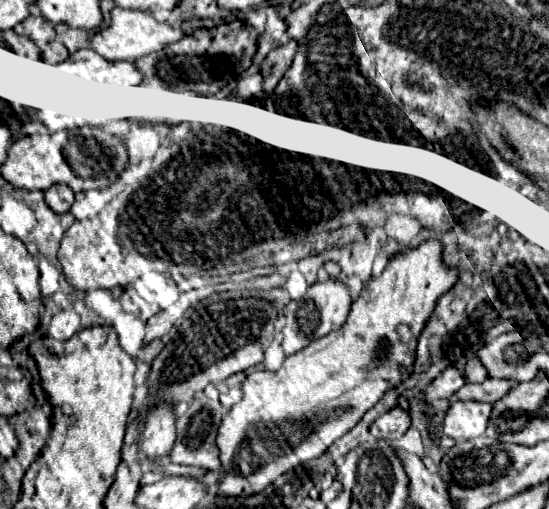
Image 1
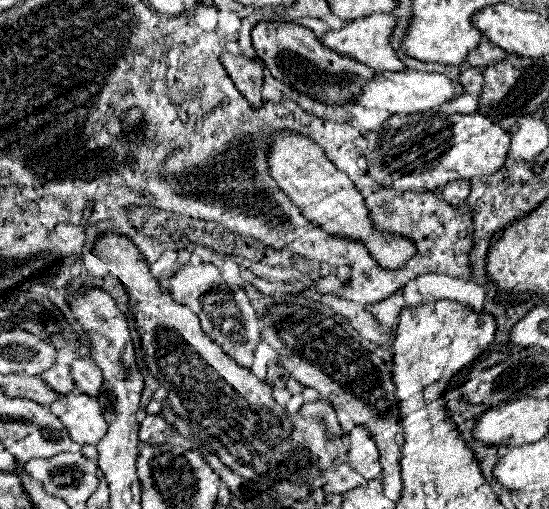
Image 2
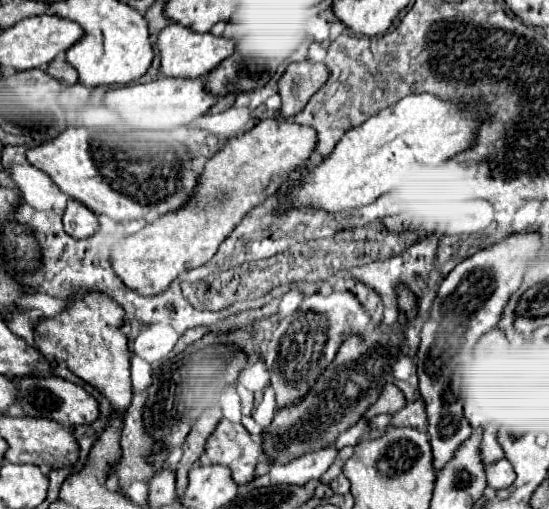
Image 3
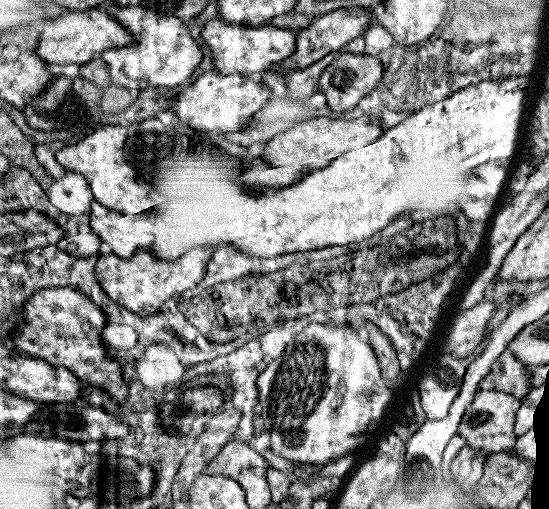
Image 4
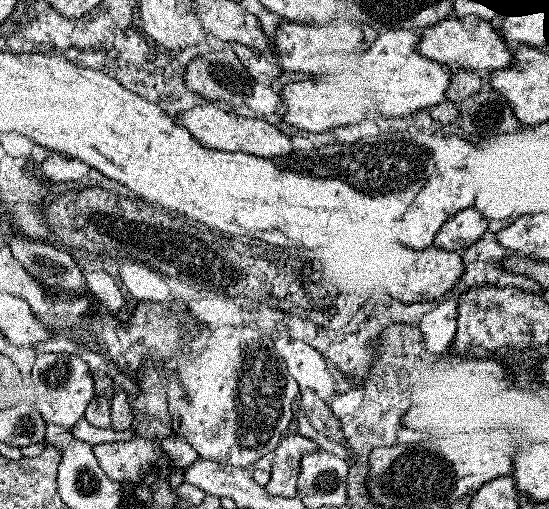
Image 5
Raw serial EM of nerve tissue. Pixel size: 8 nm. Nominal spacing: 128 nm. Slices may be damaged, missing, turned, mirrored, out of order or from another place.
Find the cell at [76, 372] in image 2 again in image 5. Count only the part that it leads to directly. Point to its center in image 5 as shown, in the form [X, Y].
[20, 326]

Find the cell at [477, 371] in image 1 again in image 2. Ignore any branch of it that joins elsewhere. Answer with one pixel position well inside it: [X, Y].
[59, 378]

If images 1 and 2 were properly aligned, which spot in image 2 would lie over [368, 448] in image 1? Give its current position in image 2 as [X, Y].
[184, 461]

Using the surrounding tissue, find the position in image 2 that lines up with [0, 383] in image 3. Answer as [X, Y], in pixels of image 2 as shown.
[534, 372]

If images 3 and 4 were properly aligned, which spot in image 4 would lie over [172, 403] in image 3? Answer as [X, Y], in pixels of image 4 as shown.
[172, 418]

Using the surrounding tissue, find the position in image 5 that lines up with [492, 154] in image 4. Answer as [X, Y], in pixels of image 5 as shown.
[55, 140]

